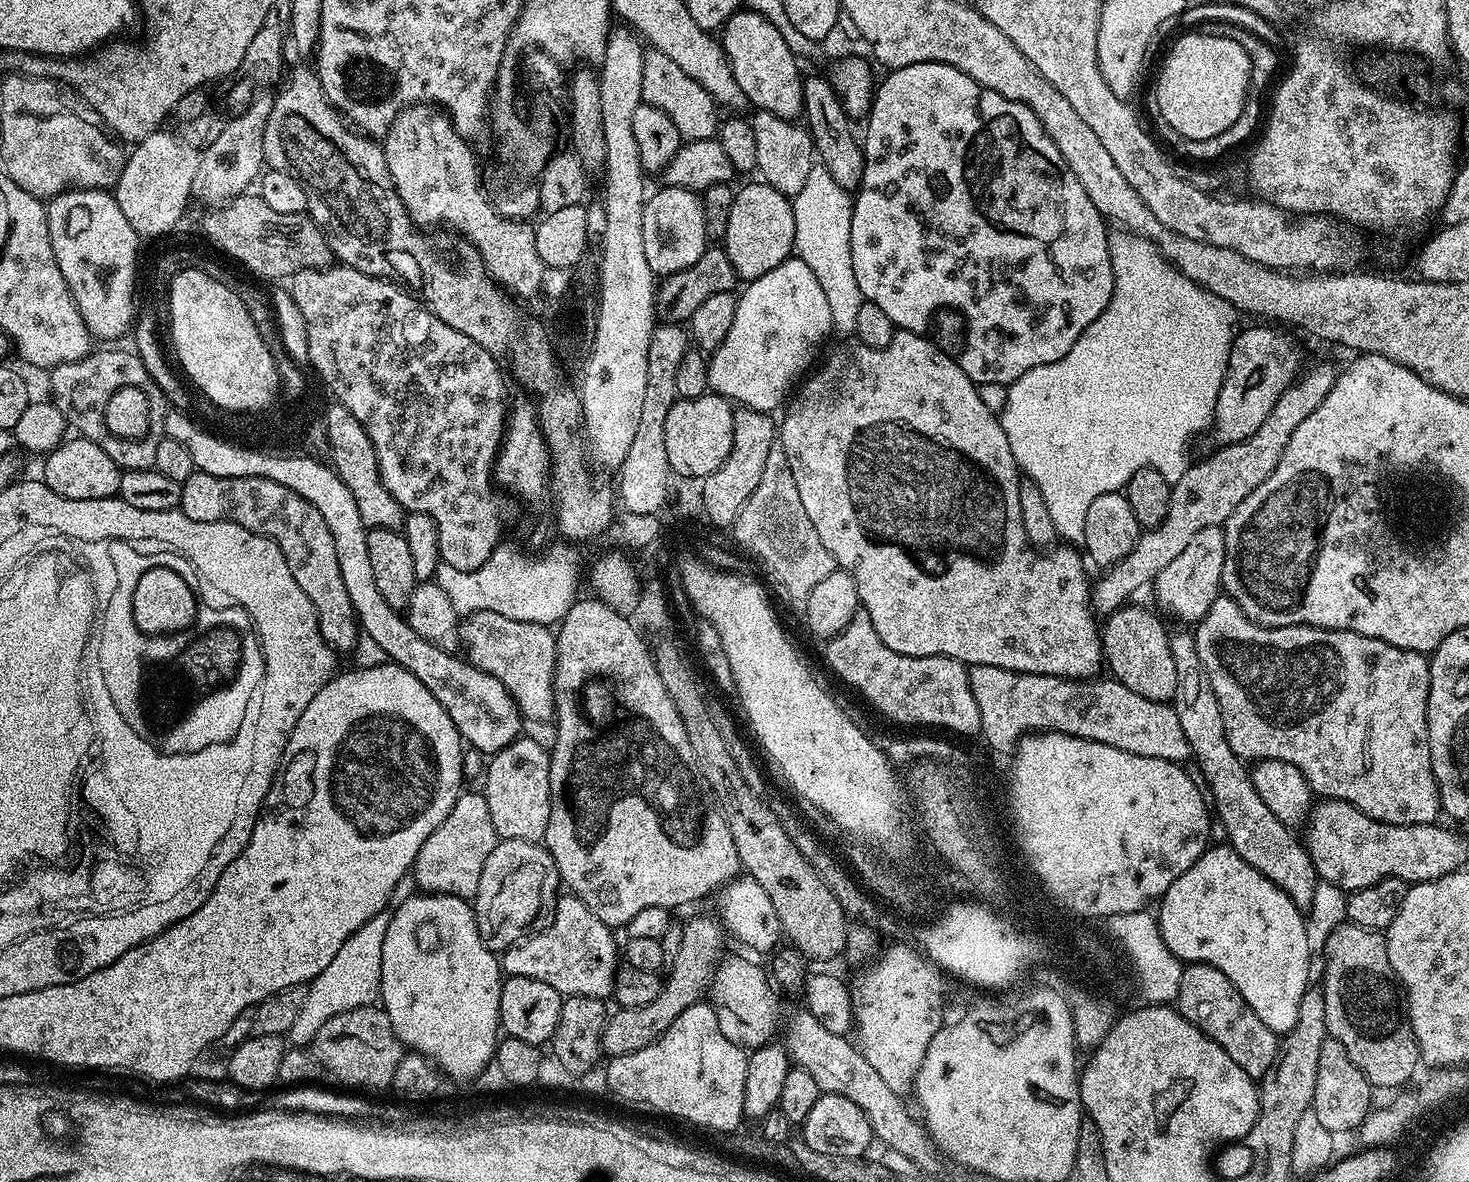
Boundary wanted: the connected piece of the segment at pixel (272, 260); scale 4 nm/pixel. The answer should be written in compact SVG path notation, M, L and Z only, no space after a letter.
M259 194L250 195L236 196L213 207L209 216L201 218L200 228L205 238L212 240L214 247L221 248L230 259L237 260L254 275L265 276L268 280L287 281L302 270L327 268L333 263L328 238L311 216L304 212L278 214L278 210L266 206Z

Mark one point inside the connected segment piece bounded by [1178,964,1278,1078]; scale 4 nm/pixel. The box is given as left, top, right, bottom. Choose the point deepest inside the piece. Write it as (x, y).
(1208, 999)

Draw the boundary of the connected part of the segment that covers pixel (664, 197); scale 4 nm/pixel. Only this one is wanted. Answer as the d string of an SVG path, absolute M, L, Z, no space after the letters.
M661 187L661 192L656 192L647 197L644 202L642 214L642 242L646 246L646 262L650 262L650 270L657 277L663 278L674 274L678 270L686 270L702 258L705 248L709 247L710 241L706 234L706 218L702 210L700 196L685 188Z

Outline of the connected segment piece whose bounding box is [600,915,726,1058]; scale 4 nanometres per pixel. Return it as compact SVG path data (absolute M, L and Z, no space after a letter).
M715 915L696 916L689 924L682 927L682 942L678 958L672 972L667 973L658 998L654 1002L646 1002L646 1006L633 1008L617 1007L616 1013L607 1017L604 1033L600 1039L600 1047L605 1057L611 1058L622 1054L634 1054L634 1050L642 1050L642 1046L650 1046L690 1006L705 999L712 987L712 979L716 976L716 967L725 959L724 936L726 929Z

